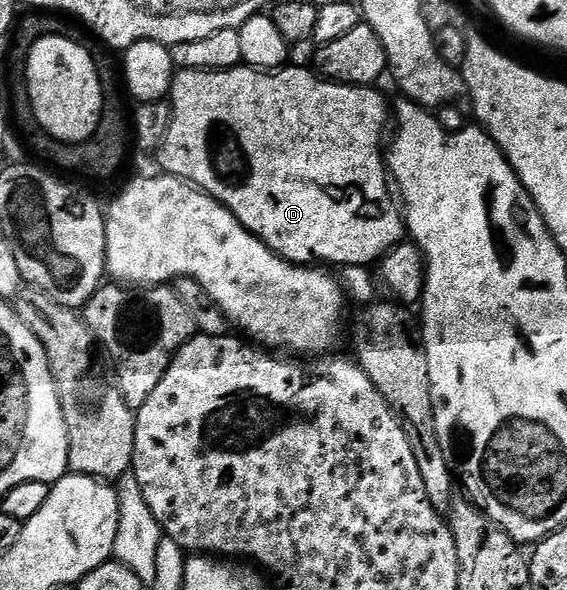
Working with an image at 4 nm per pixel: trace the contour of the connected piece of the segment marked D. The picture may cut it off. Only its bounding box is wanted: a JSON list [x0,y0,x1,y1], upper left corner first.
[157,65,405,268]

